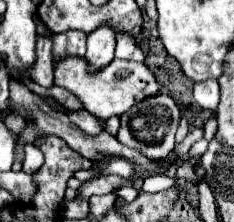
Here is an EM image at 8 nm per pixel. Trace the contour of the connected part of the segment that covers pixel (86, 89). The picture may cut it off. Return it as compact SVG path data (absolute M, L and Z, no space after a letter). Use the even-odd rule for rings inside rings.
M65 58L59 60L55 66L55 84L67 88L69 92L73 92L83 104L85 108L99 116L99 118L111 118L111 116L121 116L125 114L133 104L157 96L161 92L159 82L155 80L153 72L139 62L129 62L129 60L119 60L115 58L107 68L103 68L101 72L97 72L97 76L89 76L89 72L85 74L85 62L83 58Z

